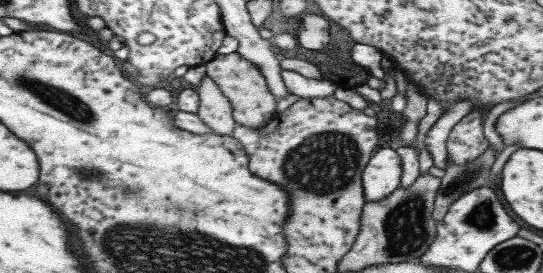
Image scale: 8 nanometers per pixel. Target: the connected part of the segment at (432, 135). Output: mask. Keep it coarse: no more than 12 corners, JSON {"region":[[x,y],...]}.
{"region":[[463,101],[443,110],[423,144],[432,166],[446,166],[450,130],[473,109]]}

